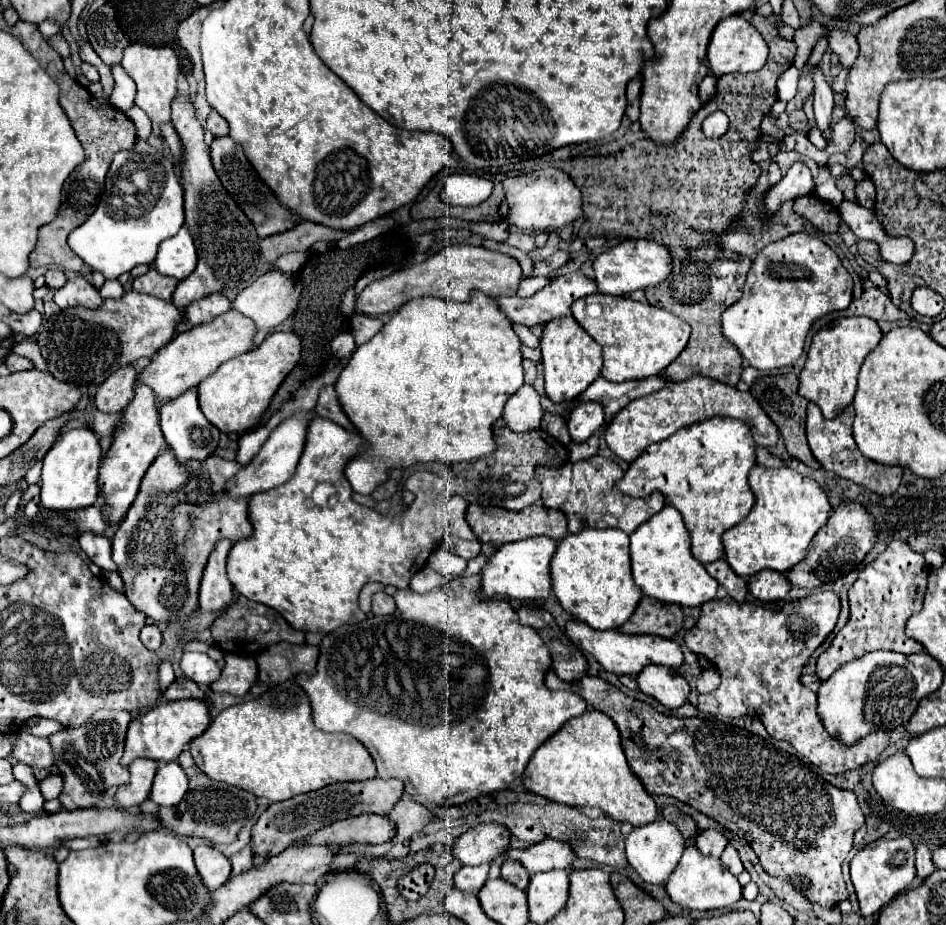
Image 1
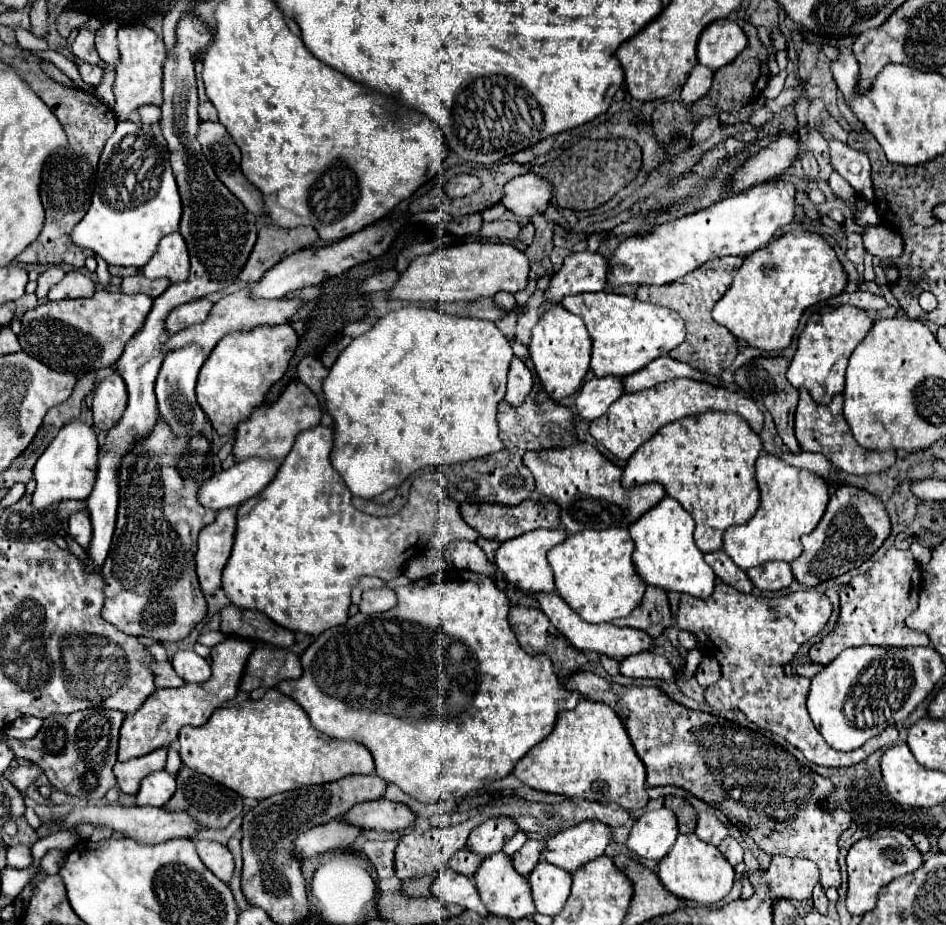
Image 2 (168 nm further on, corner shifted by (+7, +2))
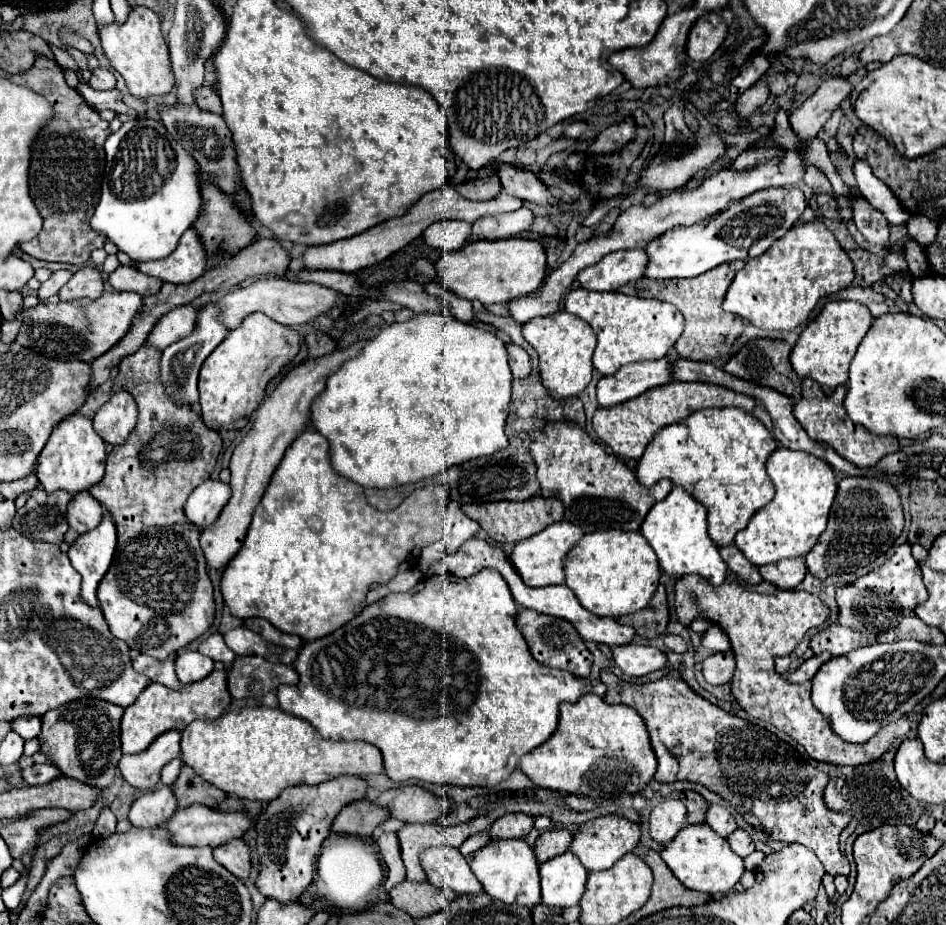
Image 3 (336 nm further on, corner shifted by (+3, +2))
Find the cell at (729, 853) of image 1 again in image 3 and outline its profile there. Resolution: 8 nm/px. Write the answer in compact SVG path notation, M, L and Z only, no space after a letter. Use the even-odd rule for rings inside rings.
M737 828L737 830L735 830L727 840L729 840L731 848L733 848L733 850L737 850L737 854L739 854L741 858L749 856L749 854L755 850L755 844L753 844L753 840L751 840L749 832L747 832L747 830L743 830L743 828Z

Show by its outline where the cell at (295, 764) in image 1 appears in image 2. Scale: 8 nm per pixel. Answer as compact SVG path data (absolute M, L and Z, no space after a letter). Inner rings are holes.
M279 688L267 690L267 694L259 700L248 700L231 708L219 708L203 726L181 728L179 746L181 760L187 768L213 778L215 782L235 790L241 796L257 800L309 784L327 784L349 774L371 774L375 770L371 752L365 746L353 740L335 740L315 730L305 710Z

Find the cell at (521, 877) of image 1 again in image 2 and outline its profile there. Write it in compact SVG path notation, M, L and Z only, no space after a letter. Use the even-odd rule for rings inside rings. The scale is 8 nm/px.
M527 840L513 856L511 856L511 862L513 862L513 868L521 874L521 876L529 876L529 872L537 866L539 858L541 858L541 846L545 842L543 840Z

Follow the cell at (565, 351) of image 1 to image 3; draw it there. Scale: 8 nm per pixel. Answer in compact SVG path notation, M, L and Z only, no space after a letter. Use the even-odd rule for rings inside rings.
M561 310L557 314L531 318L529 322L525 322L523 336L539 354L541 384L547 388L549 396L557 400L571 398L587 388L593 370L591 356L595 350L595 334L585 320L577 316L569 316L565 310Z

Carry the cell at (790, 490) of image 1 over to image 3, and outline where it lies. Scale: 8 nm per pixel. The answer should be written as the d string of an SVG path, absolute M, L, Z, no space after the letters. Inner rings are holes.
M777 448L769 456L767 474L775 484L775 498L751 518L747 528L735 536L735 544L755 566L771 564L783 558L805 556L827 526L839 482L839 476L827 462L809 452L789 448Z

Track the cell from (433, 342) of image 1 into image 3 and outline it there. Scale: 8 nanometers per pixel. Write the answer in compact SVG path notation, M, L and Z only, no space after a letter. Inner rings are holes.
M417 314L411 316L405 322L395 322L385 326L373 340L369 340L363 348L363 352L357 358L351 358L345 362L345 366L335 372L327 380L327 388L323 390L321 396L317 396L317 402L313 402L311 408L311 420L317 432L327 438L329 442L329 456L331 456L331 468L343 476L349 478L351 482L363 486L363 488L393 488L393 486L403 486L409 482L419 482L423 478L431 478L441 474L443 470L463 464L467 460L479 458L479 456L489 456L495 454L503 448L507 448L507 436L505 436L505 420L509 414L509 398L511 398L511 368L507 364L507 350L505 342L499 340L491 332L483 332L473 328L467 322L461 322L449 314Z

